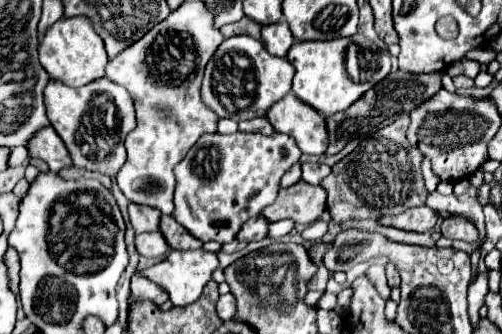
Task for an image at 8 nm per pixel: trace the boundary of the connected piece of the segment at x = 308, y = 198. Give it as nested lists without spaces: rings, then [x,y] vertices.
[[[298,181],[292,187],[280,189],[278,199],[274,205],[268,205],[262,215],[266,215],[268,221],[280,221],[280,219],[292,219],[300,225],[314,223],[322,211],[326,209],[326,191],[322,185],[308,185],[306,181]]]

